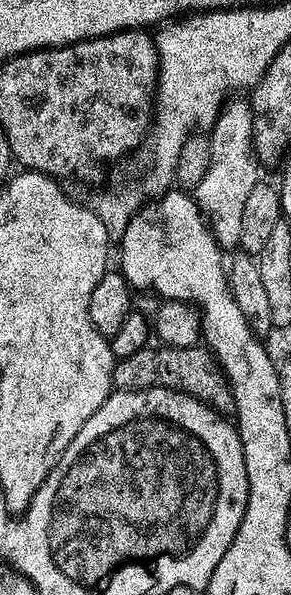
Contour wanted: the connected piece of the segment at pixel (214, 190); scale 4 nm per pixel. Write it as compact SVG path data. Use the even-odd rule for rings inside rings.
M242 97L231 98L223 106L214 126L209 128L208 173L204 173L204 181L200 181L200 185L192 191L194 198L198 200L198 206L208 216L210 232L223 249L238 247L244 204L251 190L260 182L260 164L254 149L254 114L249 102L245 98L238 98Z

